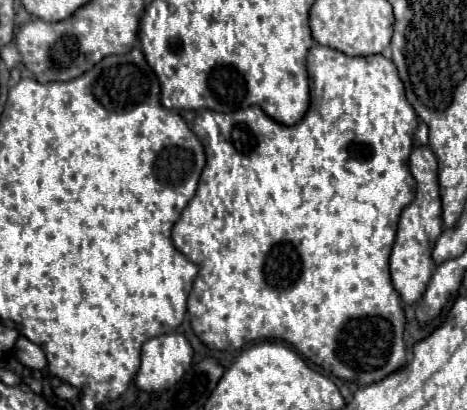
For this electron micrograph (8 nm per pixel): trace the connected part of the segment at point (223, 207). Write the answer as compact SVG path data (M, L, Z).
M313 45L307 55L307 71L311 102L309 110L297 125L281 125L273 121L267 113L263 113L261 107L247 107L233 113L205 110L197 115L197 119L193 121L193 133L205 147L205 169L201 173L195 197L187 203L179 221L173 225L173 245L199 267L187 299L187 311L191 315L191 327L195 335L209 349L237 351L254 341L279 339L293 345L305 359L323 367L327 373L363 387L367 383L383 379L391 371L397 371L407 361L403 343L405 311L401 305L401 297L391 283L389 253L397 233L399 215L415 199L415 179L409 171L409 153L413 147L417 117L405 97L403 81L397 75L395 63L391 59L385 59L383 55L347 57L331 47Z

